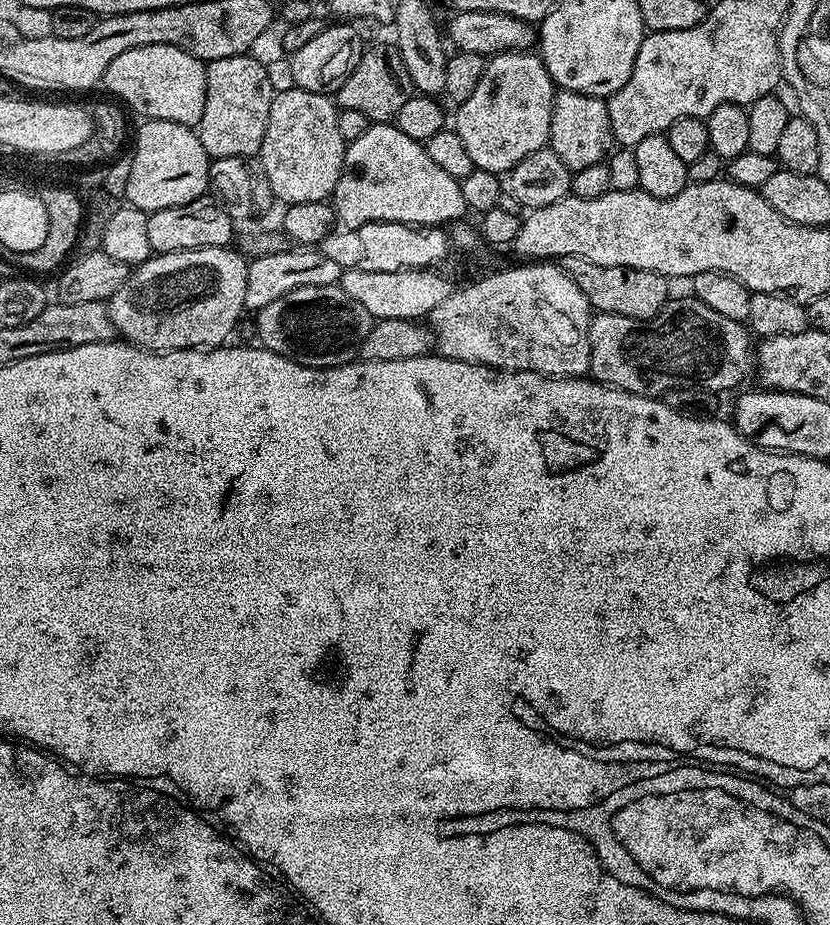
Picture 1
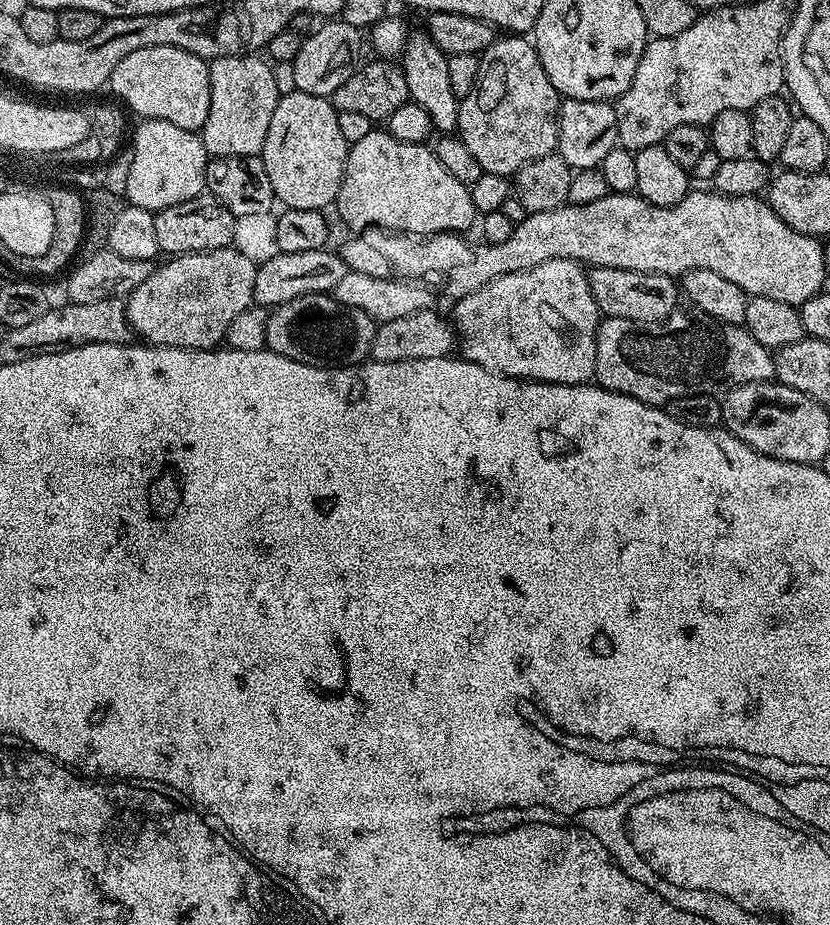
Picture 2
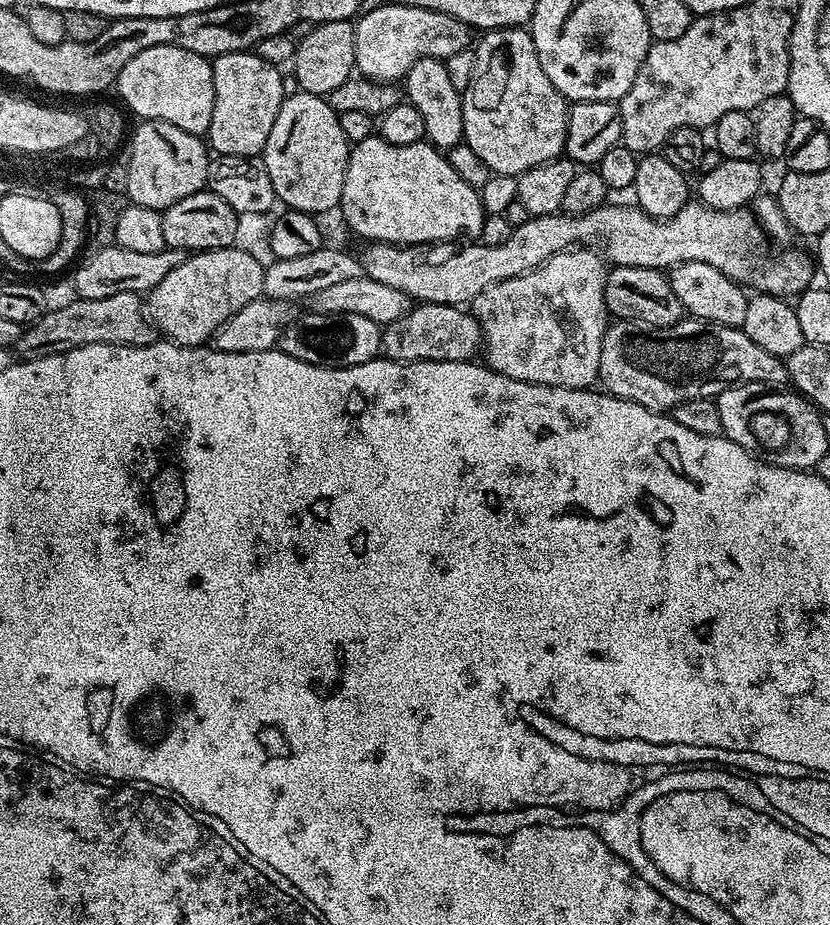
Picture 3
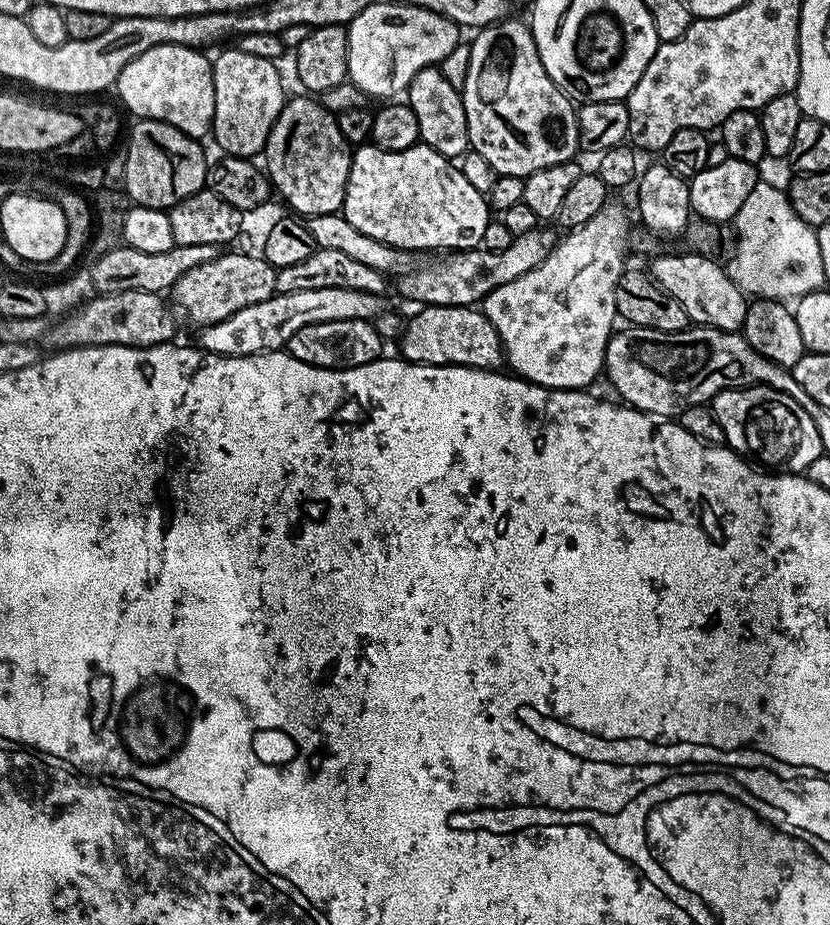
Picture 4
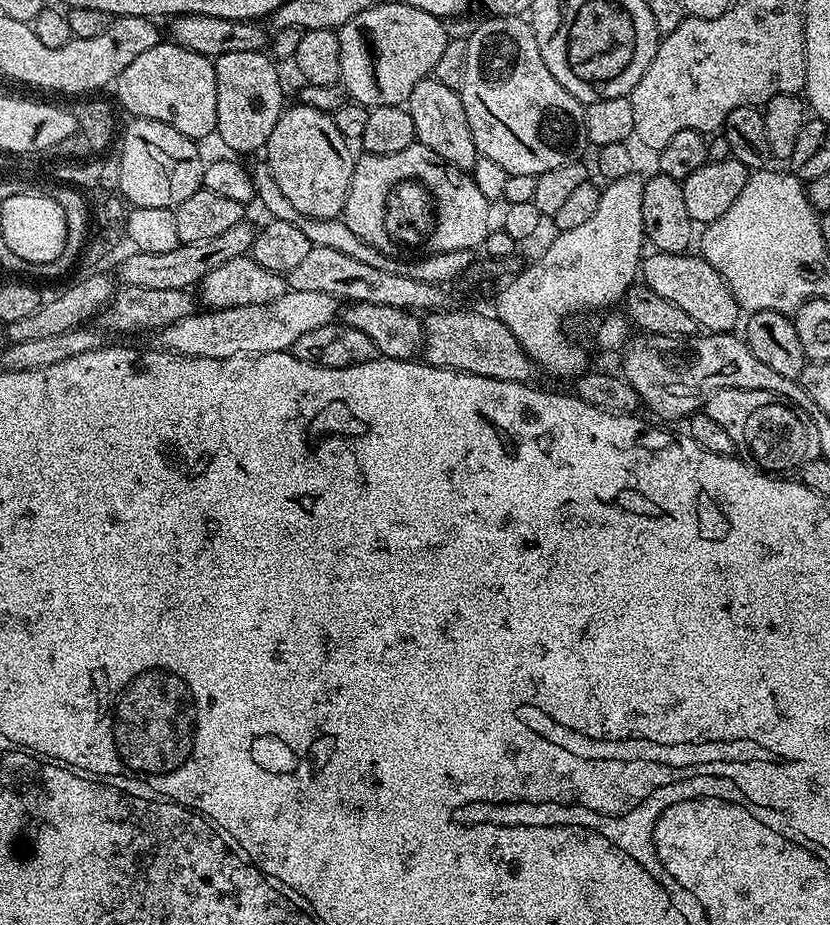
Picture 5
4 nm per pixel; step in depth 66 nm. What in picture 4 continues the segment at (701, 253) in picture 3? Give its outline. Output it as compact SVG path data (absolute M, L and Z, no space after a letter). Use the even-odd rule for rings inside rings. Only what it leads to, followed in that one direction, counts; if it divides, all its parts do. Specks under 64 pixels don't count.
M538 226L530 230L530 234L513 236L510 246L501 252L491 252L484 247L456 250L444 261L433 263L432 267L417 272L408 272L395 281L396 288L416 306L476 306L490 295L498 286L506 286L506 282L514 282L514 278L522 278L526 270L534 270L552 253L558 243L558 236L551 232L551 227Z

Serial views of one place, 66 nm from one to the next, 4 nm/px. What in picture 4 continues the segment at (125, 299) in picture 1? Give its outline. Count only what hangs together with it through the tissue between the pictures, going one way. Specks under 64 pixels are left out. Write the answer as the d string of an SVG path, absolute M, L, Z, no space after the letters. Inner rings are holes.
M234 250L225 256L217 254L210 262L194 266L194 270L186 270L170 289L170 296L175 307L183 315L185 312L196 326L213 324L230 318L230 314L238 314L238 310L246 310L246 306L254 306L254 302L266 302L266 298L276 295L276 273L277 269L266 263L264 257L250 257L245 251Z

